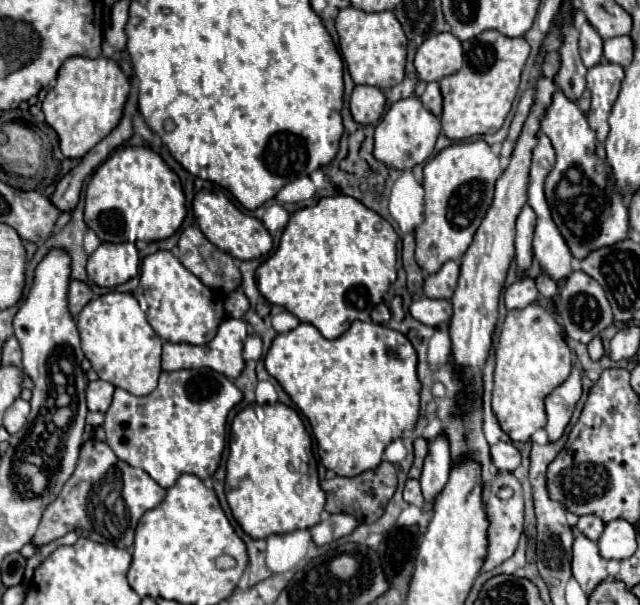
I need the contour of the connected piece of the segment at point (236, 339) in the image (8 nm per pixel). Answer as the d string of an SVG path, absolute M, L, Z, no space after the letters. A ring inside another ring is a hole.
M226 318L220 322L216 336L204 344L204 346L192 346L192 344L164 344L162 350L162 370L182 370L182 368L212 368L232 380L236 380L244 368L242 358L242 346L246 340L246 322L236 318Z

